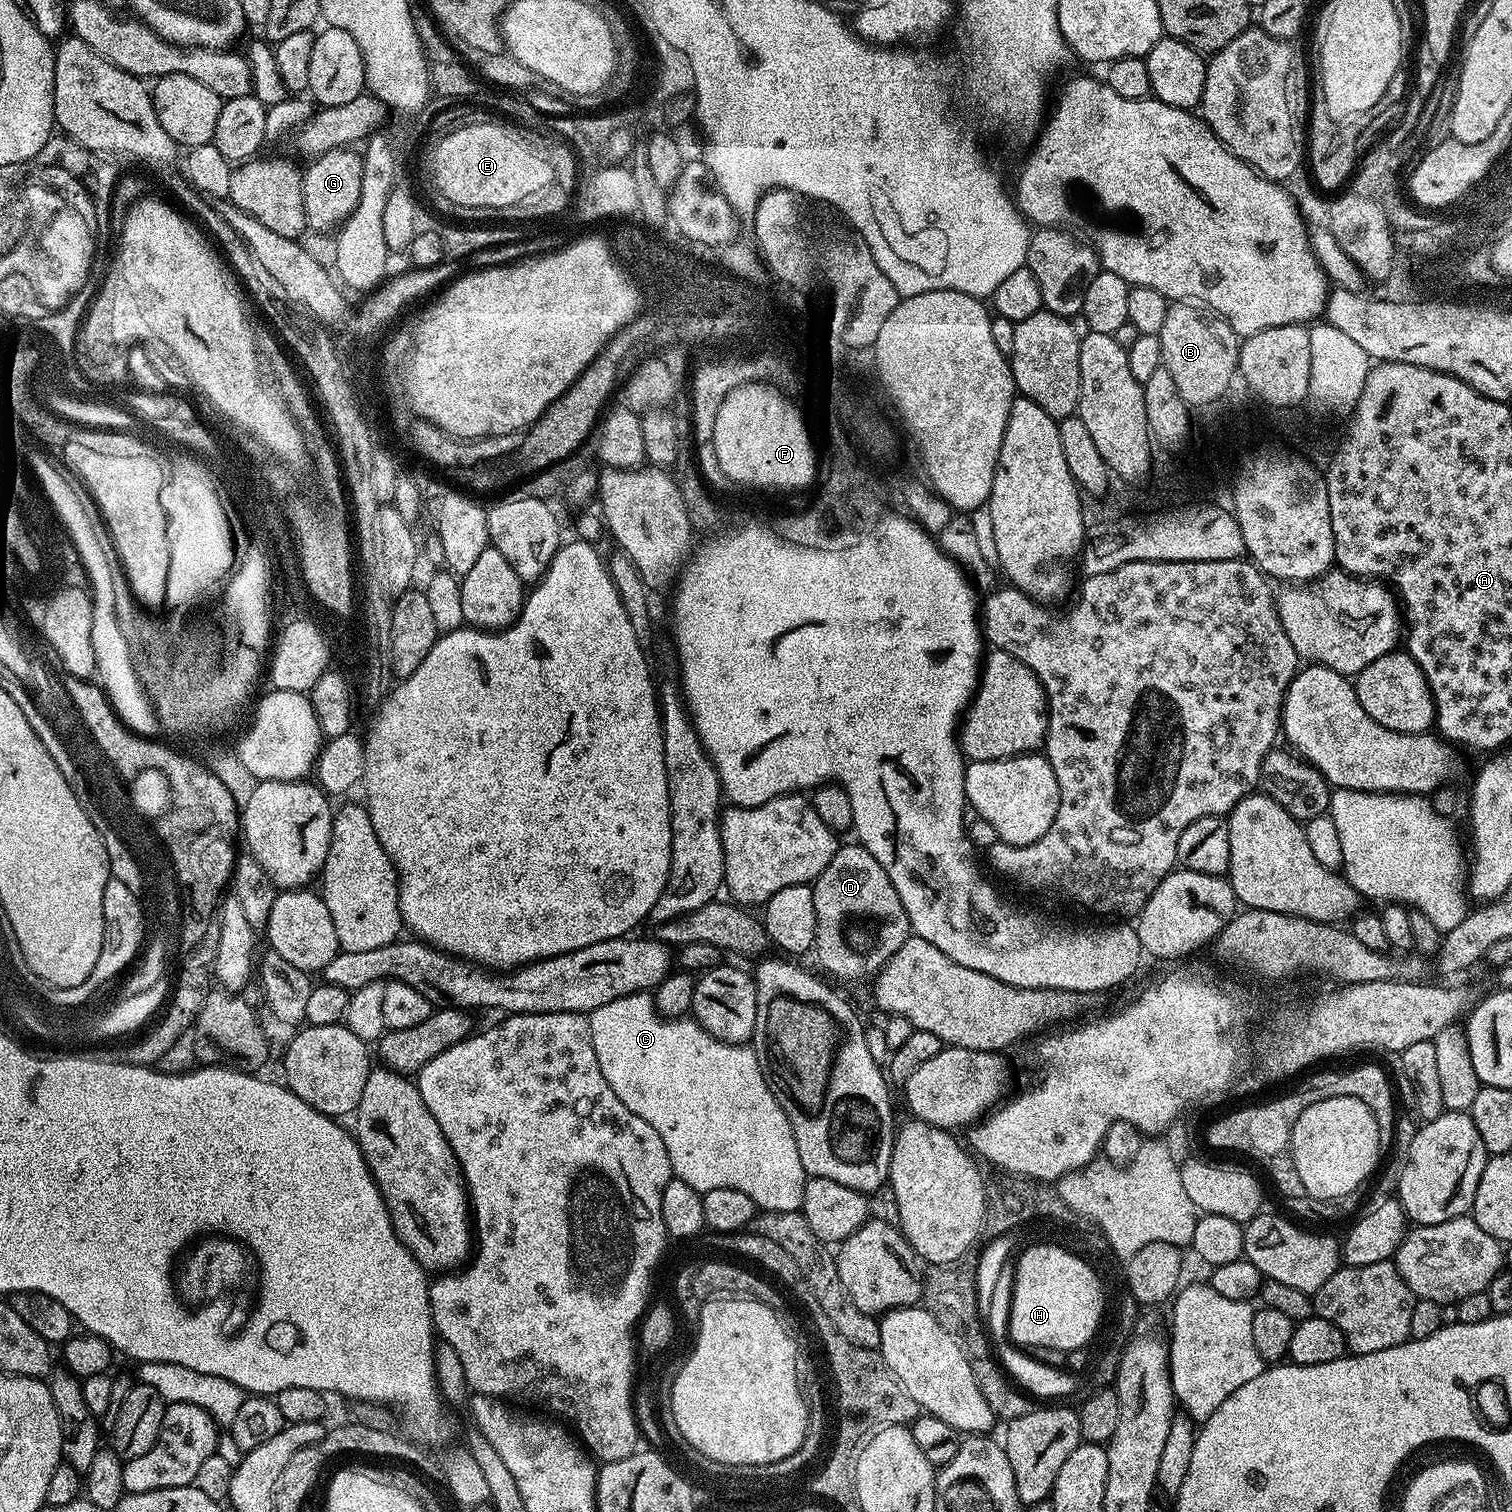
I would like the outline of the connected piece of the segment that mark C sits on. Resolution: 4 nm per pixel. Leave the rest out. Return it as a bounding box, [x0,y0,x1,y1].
[587,992,804,1212]

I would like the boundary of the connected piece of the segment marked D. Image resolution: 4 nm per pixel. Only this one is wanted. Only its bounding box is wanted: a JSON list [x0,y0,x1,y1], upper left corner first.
[813,842,911,982]

